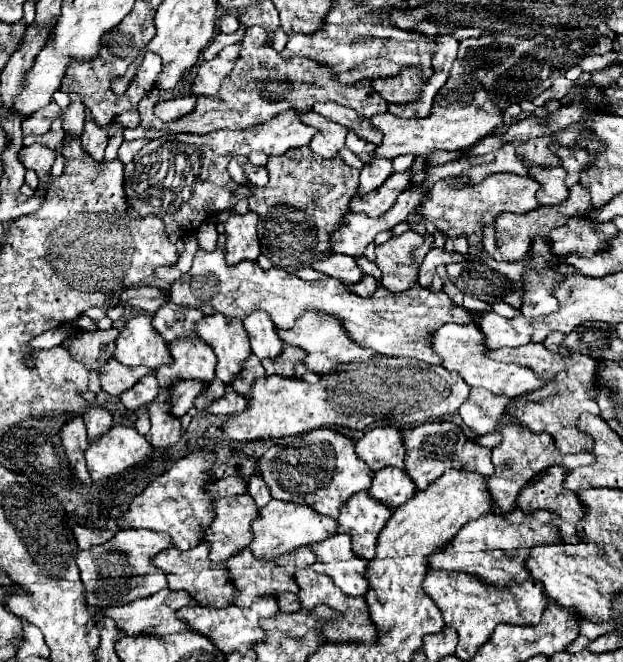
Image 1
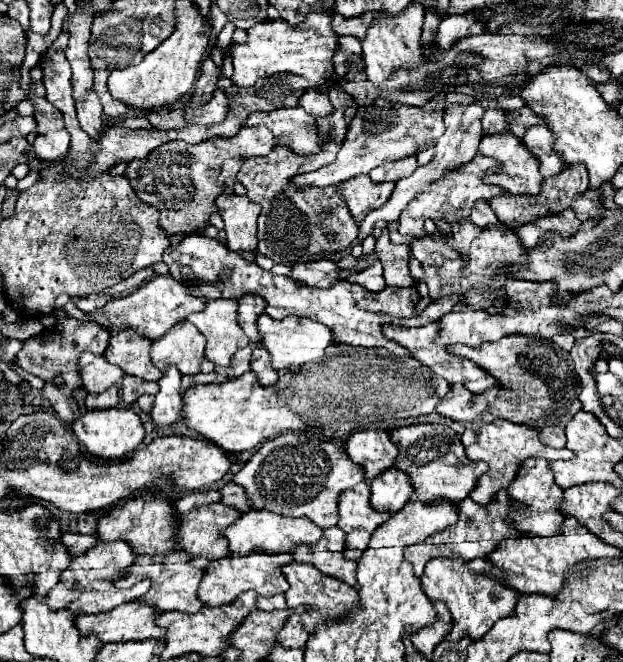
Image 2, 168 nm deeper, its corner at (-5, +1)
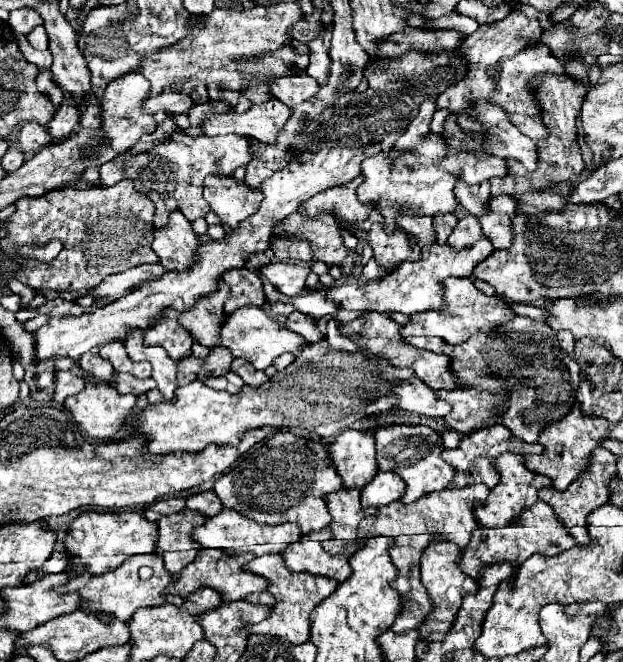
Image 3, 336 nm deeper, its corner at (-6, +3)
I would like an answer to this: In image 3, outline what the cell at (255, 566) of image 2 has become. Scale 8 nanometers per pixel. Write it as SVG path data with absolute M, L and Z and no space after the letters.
M201 548L197 552L197 558L191 564L187 564L185 570L181 570L181 574L175 576L173 584L169 584L165 588L165 594L179 594L179 596L187 598L189 594L193 594L193 590L209 586L219 592L223 602L235 602L235 600L245 598L251 592L265 592L267 582L263 578L257 578L255 574L247 574L245 570L241 570L241 558L243 556L237 556L237 554L225 554L225 550Z

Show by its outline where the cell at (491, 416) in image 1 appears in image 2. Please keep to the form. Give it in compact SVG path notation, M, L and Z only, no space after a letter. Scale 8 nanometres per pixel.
M452 384L452 392L444 396L444 400L440 400L440 404L436 406L436 412L456 422L470 424L482 418L486 406L488 406L486 398L470 392L462 384Z

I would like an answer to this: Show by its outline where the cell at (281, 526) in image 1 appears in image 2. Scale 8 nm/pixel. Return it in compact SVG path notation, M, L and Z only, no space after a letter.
M250 510L242 514L242 518L236 520L236 524L232 524L232 528L224 532L224 536L230 544L232 554L248 554L248 552L276 554L276 552L294 552L298 544L316 544L324 536L324 530L306 516L288 518L282 514L274 514L270 510Z

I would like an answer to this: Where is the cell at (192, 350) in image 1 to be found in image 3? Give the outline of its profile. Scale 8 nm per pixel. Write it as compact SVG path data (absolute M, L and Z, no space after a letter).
M165 308L161 318L145 330L145 344L163 346L175 362L181 360L181 356L191 354L193 344L193 336L177 322L177 318L179 318L177 310Z

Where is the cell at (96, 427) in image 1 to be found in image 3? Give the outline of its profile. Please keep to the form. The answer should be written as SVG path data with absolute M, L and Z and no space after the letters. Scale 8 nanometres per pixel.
M85 352L79 358L79 366L83 370L89 370L93 376L101 378L101 382L111 382L113 380L113 366L109 366L109 362L105 362L99 354Z

